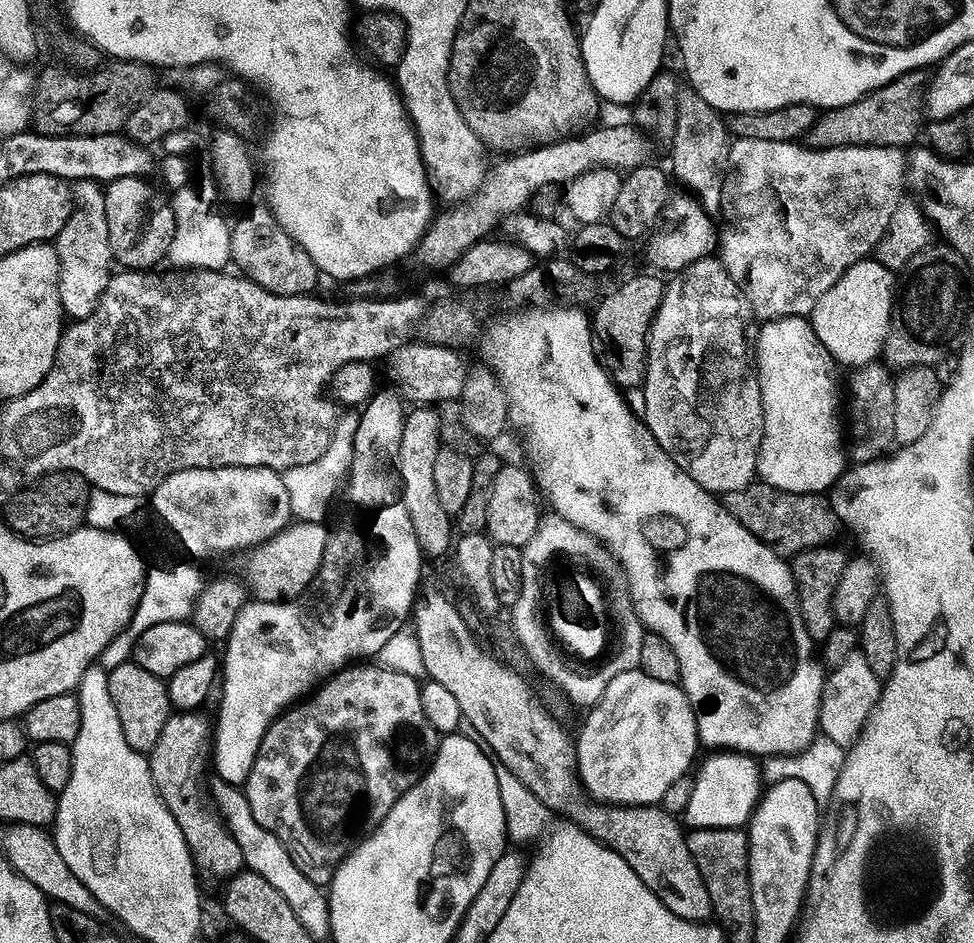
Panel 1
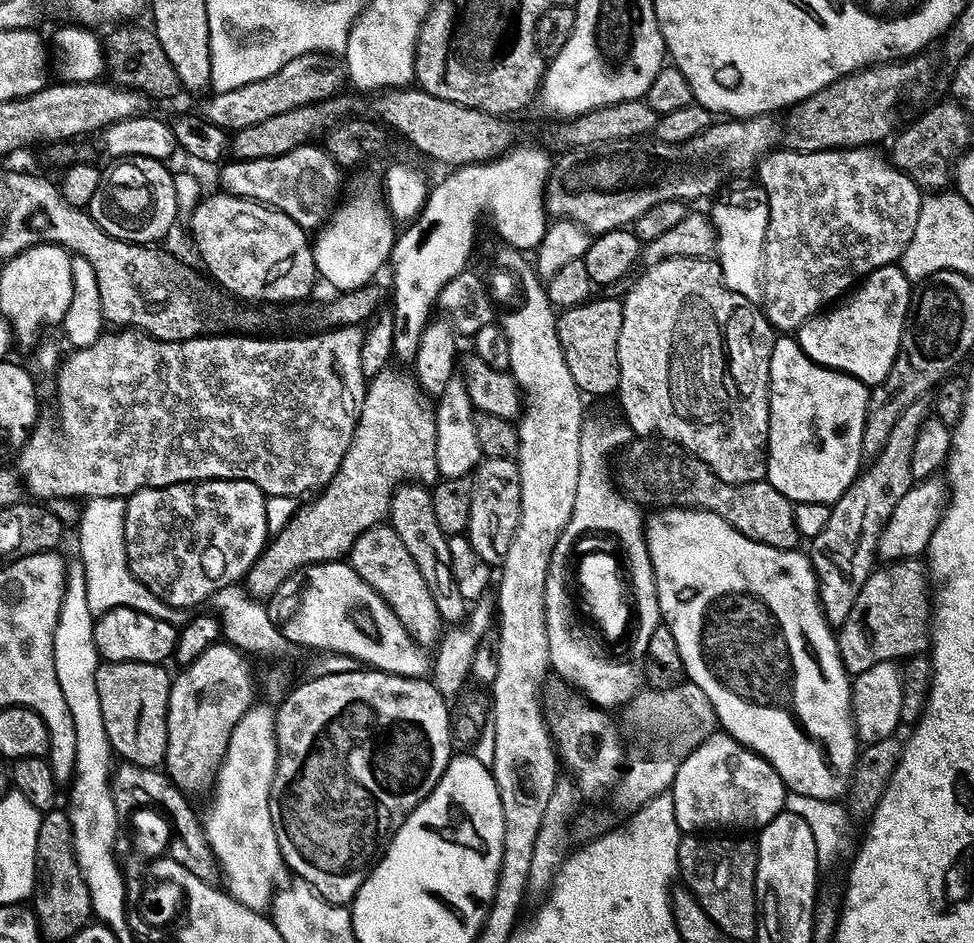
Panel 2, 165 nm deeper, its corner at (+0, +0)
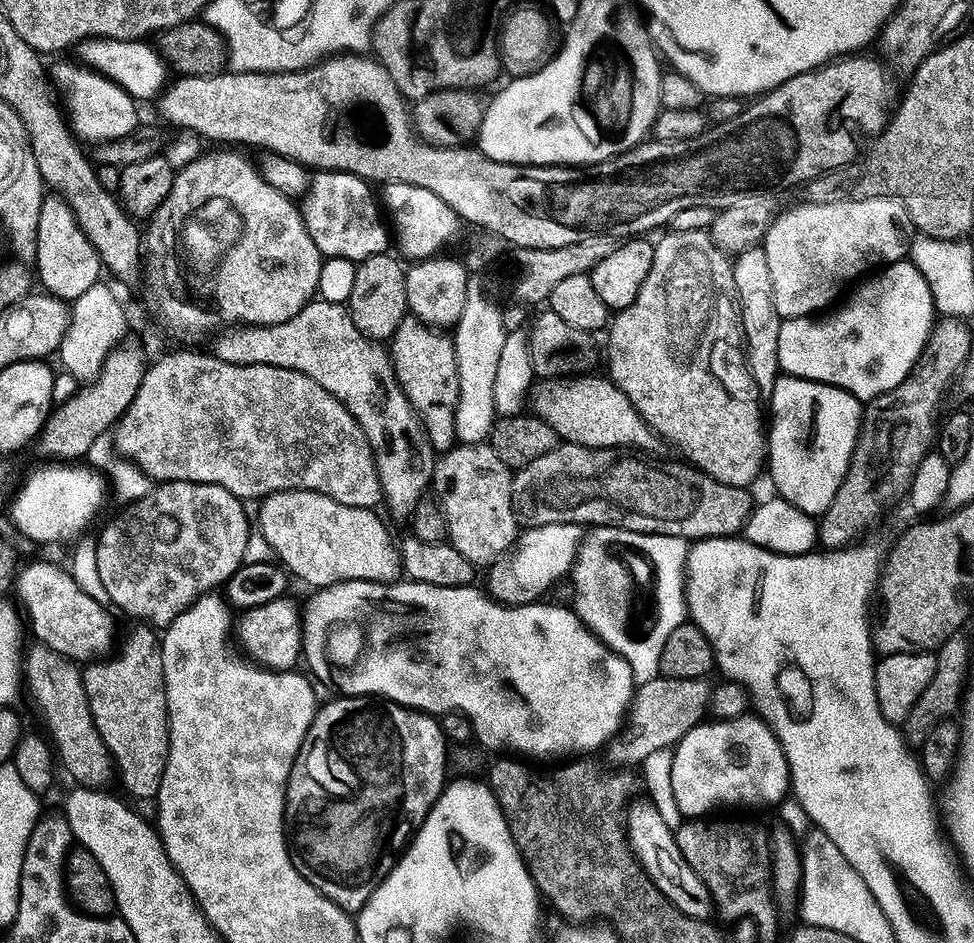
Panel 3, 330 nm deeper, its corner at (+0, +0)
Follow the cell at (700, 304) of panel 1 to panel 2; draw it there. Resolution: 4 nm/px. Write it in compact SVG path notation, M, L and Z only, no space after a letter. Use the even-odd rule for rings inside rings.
M679 256L678 258L663 260L645 267L643 270L645 272L637 278L636 285L628 292L628 297L623 297L622 300L624 317L622 318L622 330L618 334L618 358L620 359L620 387L618 389L620 404L618 403L618 408L622 413L623 419L628 421L629 426L633 428L637 437L648 438L653 435L651 432L657 432L661 436L661 438L659 437L661 441L673 440L674 443L681 444L684 447L681 449L685 453L694 455L702 462L706 462L706 466L710 466L710 470L714 470L714 474L718 474L718 478L722 478L722 482L749 484L750 482L758 482L765 479L768 475L768 431L770 430L768 384L758 384L758 400L756 402L742 392L740 384L732 376L730 362L736 360L734 358L736 354L734 354L734 348L732 348L730 336L728 336L728 328L730 328L730 322L734 318L734 306L736 304L738 304L738 310L748 308L748 312L744 312L744 320L742 320L744 328L746 326L754 326L756 318L764 317L761 305L757 301L746 298L725 286L720 265L712 258Z

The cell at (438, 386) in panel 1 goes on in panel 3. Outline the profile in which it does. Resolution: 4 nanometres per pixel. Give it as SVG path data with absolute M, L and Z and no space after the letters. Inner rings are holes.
M582 374L561 382L548 378L537 383L530 392L531 411L556 431L561 441L587 448L619 448L639 450L644 454L656 452L662 441L634 410L630 398L607 375Z

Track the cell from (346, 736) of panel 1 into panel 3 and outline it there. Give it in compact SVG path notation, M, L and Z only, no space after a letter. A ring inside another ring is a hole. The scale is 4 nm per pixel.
M341 696L336 700L328 700L317 707L314 718L310 722L310 730L306 730L306 738L298 750L296 760L288 775L288 785L284 791L284 838L288 842L288 853L293 866L310 882L310 886L317 888L322 895L330 898L340 909L349 914L359 913L374 890L388 877L389 871L395 866L398 857L403 853L410 837L416 829L424 823L428 811L435 806L440 793L446 787L444 767L446 766L449 745L444 745L444 732L440 729L441 721L426 712L417 712L414 708L404 708L401 704L394 704L383 698L370 696Z

